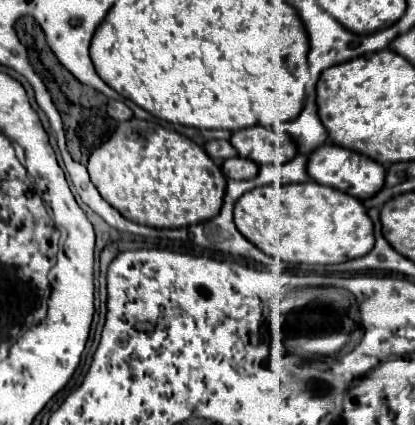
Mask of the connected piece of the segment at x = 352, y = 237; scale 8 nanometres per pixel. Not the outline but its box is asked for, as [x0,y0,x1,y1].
[233,180,375,264]

